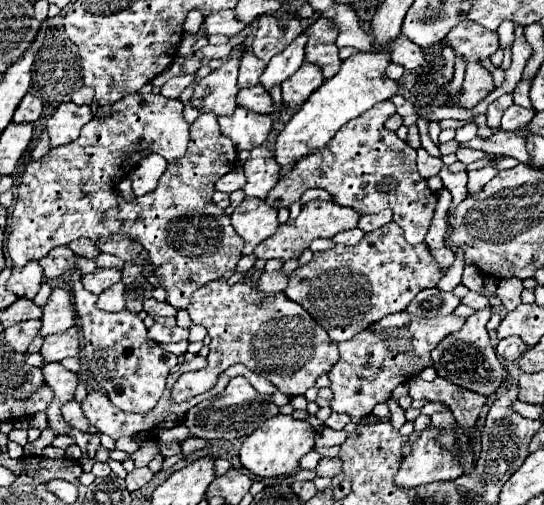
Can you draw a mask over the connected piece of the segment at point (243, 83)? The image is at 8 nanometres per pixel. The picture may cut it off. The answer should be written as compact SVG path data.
M245 52L241 58L241 74L239 74L239 86L249 88L259 84L259 76L263 74L267 64L263 64L253 52Z

